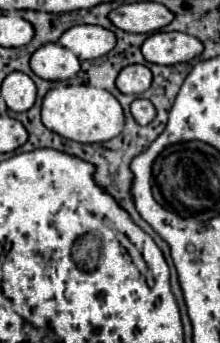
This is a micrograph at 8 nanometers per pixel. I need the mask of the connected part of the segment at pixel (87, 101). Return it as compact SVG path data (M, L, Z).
M60 85L46 93L42 103L42 123L78 143L100 143L116 137L124 127L124 113L120 103L106 89L96 89L90 85Z

